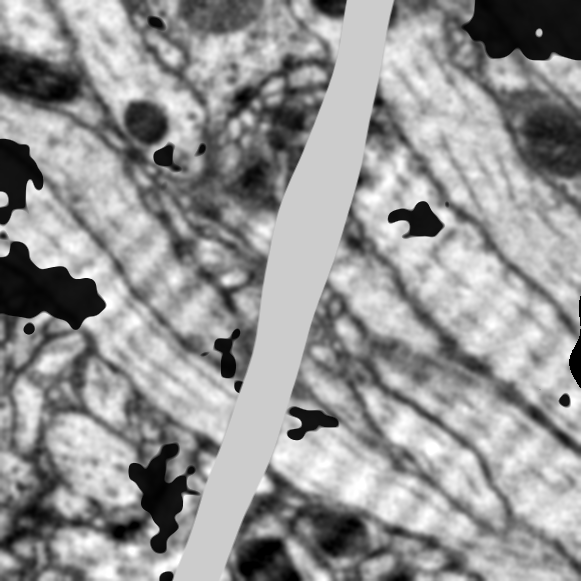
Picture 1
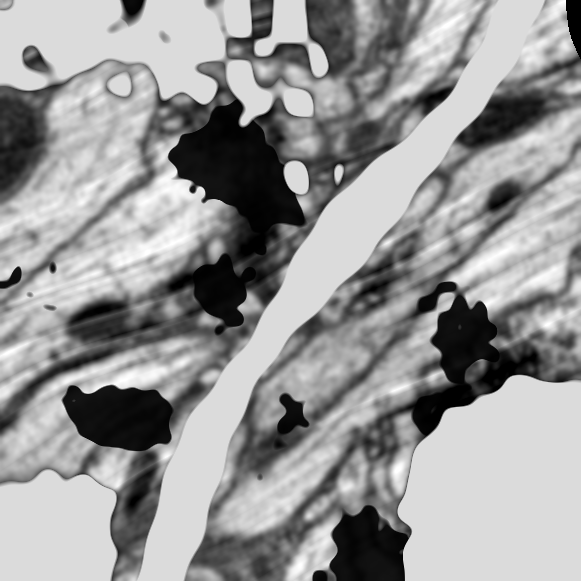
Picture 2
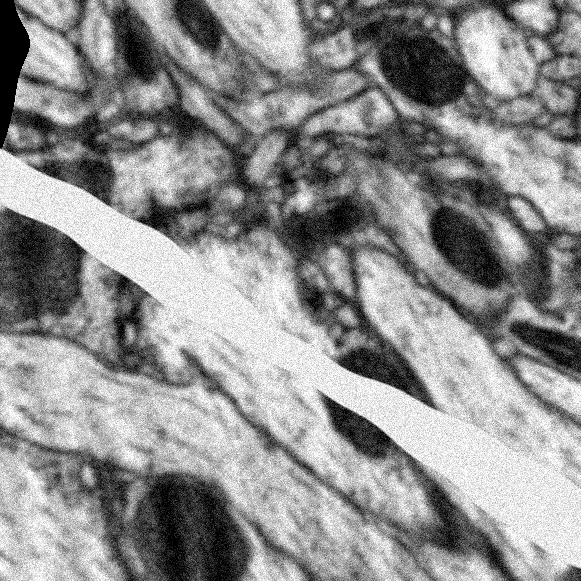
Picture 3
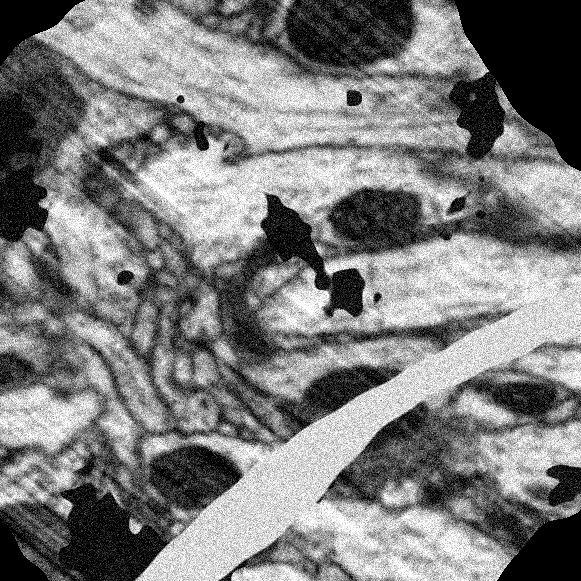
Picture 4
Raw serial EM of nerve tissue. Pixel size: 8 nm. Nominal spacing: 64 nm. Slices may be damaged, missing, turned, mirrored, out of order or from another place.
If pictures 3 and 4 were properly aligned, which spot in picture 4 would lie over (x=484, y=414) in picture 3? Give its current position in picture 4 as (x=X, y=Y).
(x=483, y=265)

